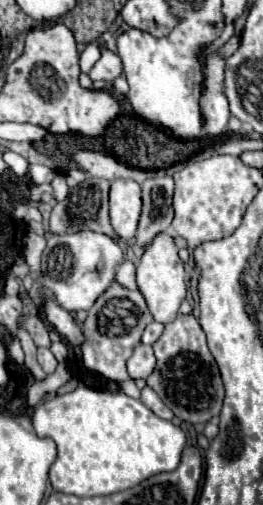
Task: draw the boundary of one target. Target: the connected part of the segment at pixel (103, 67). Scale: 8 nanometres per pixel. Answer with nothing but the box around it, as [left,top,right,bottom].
[89,48,123,84]

